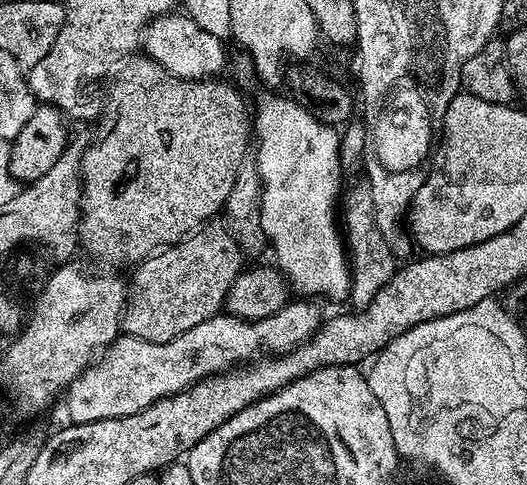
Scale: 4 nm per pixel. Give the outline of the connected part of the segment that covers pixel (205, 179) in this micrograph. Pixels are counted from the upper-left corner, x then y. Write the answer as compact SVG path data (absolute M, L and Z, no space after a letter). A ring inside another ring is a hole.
M138 56L137 64L132 66L130 70L128 70L127 74L124 74L123 78L120 78L120 81L117 85L115 85L115 91L112 94L113 99L115 99L116 103L120 101L120 103L109 105L107 113L103 115L100 127L96 130L96 139L93 142L89 141L84 148L84 155L82 156L82 160L80 161L80 176L82 179L82 185L80 188L80 224L78 227L78 242L82 247L82 250L85 250L86 253L89 254L92 258L97 258L100 262L105 262L105 267L108 268L120 268L116 266L128 266L127 268L135 267L137 264L144 261L145 258L150 257L151 254L155 254L167 247L175 246L176 243L181 242L183 238L188 237L189 234L196 233L197 230L200 229L201 226L211 223L213 221L212 218L217 213L218 215L223 211L224 205L226 204L226 200L230 196L230 188L234 188L234 176L238 176L238 168L240 165L246 161L247 152L250 150L250 110L247 110L244 107L244 98L239 94L238 91L235 90L232 86L227 86L226 83L220 82L224 80L197 80L194 78L179 78L178 76L174 76L170 72L166 72L166 68L162 68L162 64L158 64L153 60L153 58L147 56Z

